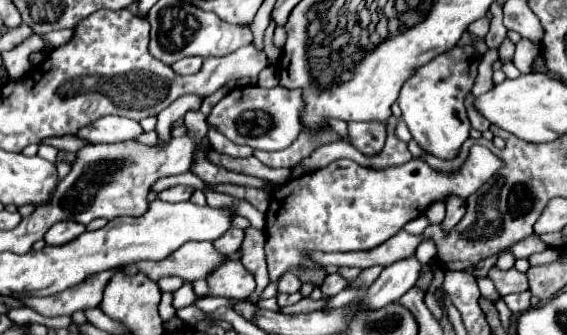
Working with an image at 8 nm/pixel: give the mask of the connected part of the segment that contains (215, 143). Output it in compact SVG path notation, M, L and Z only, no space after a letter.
M207 124L207 140L211 142L213 150L221 152L221 154L227 154L227 156L233 156L233 158L247 158L253 154L253 150L249 146L239 146L239 144L233 144L229 138L225 138L223 134L219 134L219 130L215 130L211 124Z

